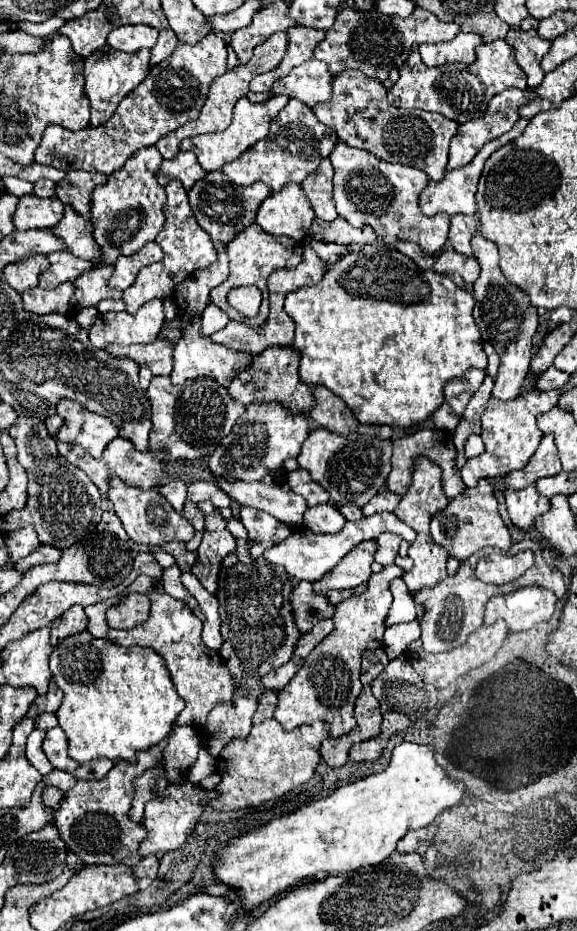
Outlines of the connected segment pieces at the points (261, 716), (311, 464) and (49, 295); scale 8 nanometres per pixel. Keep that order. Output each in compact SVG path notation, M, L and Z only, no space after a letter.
M273 690L263 692L259 696L259 702L257 702L257 710L255 710L255 716L253 716L253 724L261 724L263 720L273 718L275 706L277 706L277 692L273 692Z
M317 428L303 442L297 462L311 478L331 494L333 506L355 504L363 508L387 482L391 470L391 440L377 440L369 434L333 434L325 428Z
M65 282L53 290L43 290L43 288L29 288L23 294L23 306L27 312L35 314L67 314L69 304L73 298L73 282Z

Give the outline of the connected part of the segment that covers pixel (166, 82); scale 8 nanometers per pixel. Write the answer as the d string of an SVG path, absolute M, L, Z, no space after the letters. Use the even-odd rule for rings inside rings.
M209 34L195 46L179 44L169 58L153 66L149 76L119 102L115 114L105 124L97 128L87 126L79 132L71 132L61 126L47 128L39 148L35 150L35 162L66 172L73 169L111 174L119 170L137 150L153 146L169 132L185 126L191 120L197 120L211 82L225 72L227 46L221 36Z

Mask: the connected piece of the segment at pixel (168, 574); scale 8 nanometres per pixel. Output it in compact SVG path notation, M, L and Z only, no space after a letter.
M177 564L171 566L171 568L167 568L167 570L163 572L163 578L161 578L161 580L163 580L163 588L165 588L165 592L167 592L169 596L173 596L173 598L185 602L185 604L191 608L191 612L193 612L195 616L203 616L203 612L199 610L195 598L193 598L193 596L183 588L179 576L181 576L181 570L179 570Z

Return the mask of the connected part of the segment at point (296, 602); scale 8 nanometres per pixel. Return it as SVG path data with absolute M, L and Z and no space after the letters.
M311 582L297 584L297 594L291 596L291 606L295 624L301 632L309 632L317 622L331 618L335 612L335 608L327 602L325 596L313 592Z

